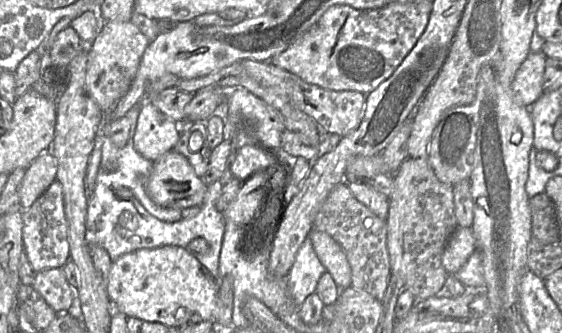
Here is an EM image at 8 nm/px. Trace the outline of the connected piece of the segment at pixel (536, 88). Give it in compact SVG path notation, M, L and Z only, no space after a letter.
M542 51L530 52L517 70L512 91L518 104L529 107L542 95L546 58Z

